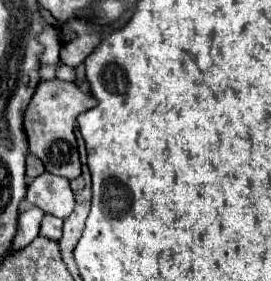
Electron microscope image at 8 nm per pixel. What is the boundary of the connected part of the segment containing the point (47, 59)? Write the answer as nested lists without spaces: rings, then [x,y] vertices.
[[[48,25],[40,35],[38,35],[40,43],[44,45],[44,53],[42,53],[42,65],[50,65],[58,61],[58,53],[60,53],[60,41],[56,37],[56,29],[52,25]]]

